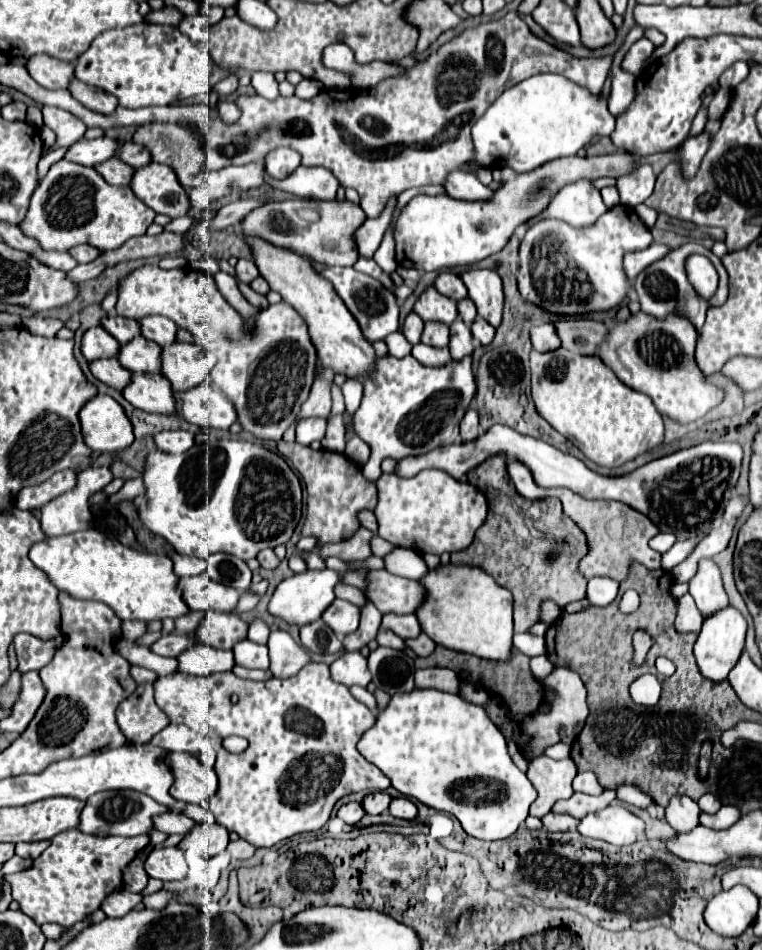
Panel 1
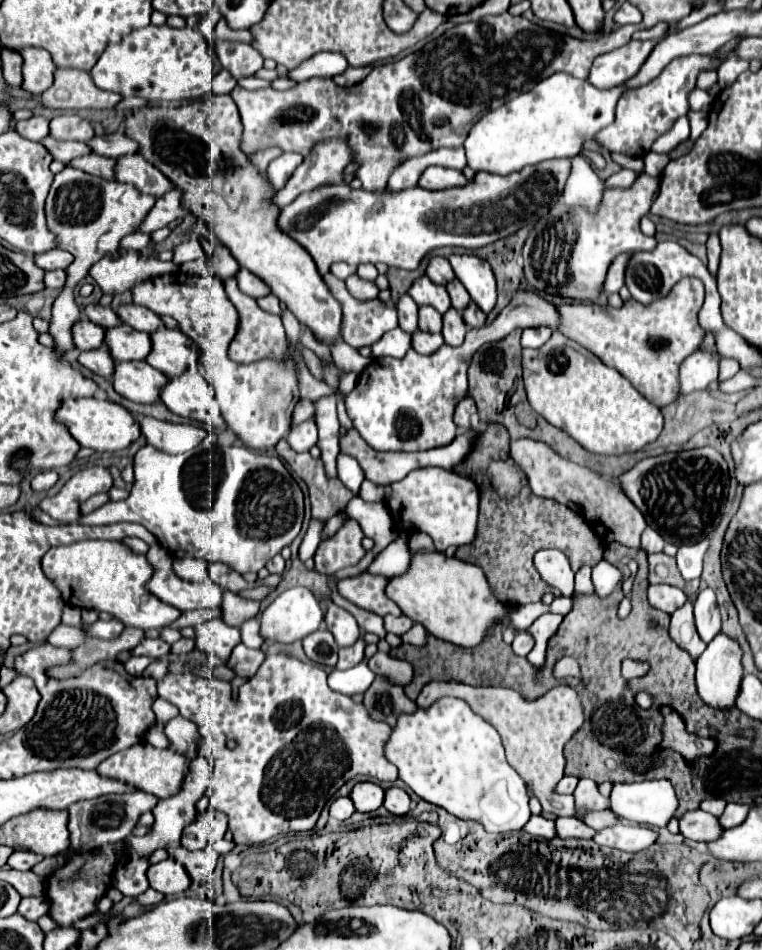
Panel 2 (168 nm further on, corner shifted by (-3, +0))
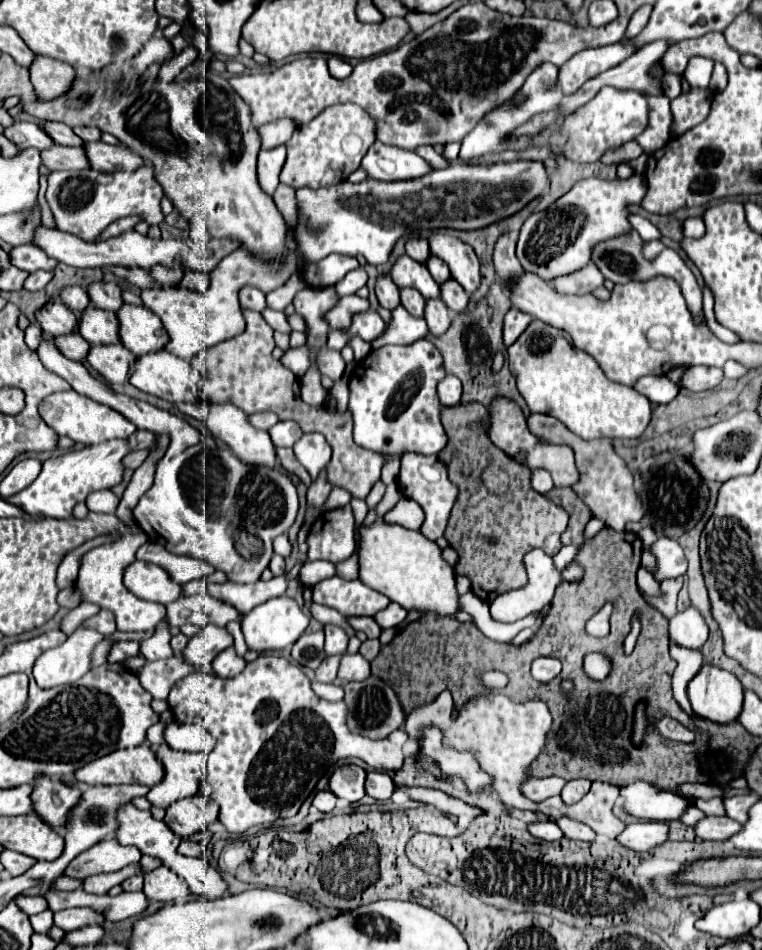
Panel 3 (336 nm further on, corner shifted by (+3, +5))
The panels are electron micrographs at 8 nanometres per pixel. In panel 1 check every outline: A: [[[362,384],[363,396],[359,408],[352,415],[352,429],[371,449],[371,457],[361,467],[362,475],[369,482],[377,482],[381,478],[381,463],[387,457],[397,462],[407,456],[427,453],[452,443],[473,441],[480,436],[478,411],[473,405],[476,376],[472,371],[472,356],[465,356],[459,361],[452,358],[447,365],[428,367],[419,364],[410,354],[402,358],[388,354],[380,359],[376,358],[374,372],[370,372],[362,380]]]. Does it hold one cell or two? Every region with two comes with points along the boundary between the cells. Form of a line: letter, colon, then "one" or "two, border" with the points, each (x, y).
A: two, border (472, 405), (466, 409), (459, 421), (460, 441)

